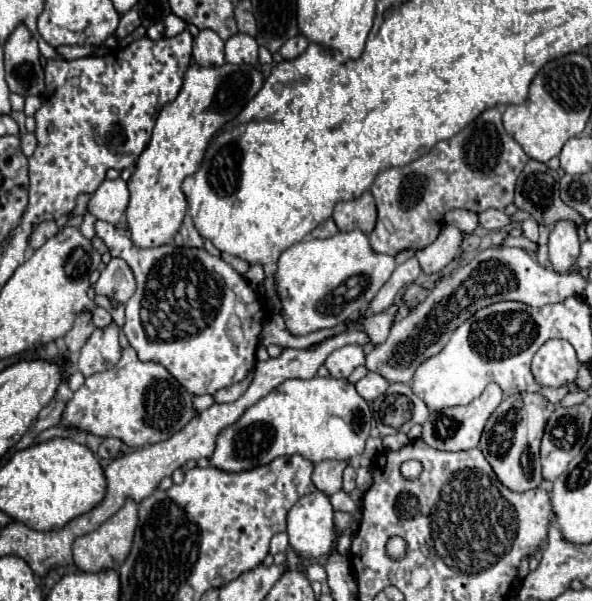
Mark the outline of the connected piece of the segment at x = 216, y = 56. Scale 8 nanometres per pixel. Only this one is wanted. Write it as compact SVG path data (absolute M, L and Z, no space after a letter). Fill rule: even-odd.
M202 30L194 38L192 56L200 66L222 66L224 64L224 40L212 30Z

